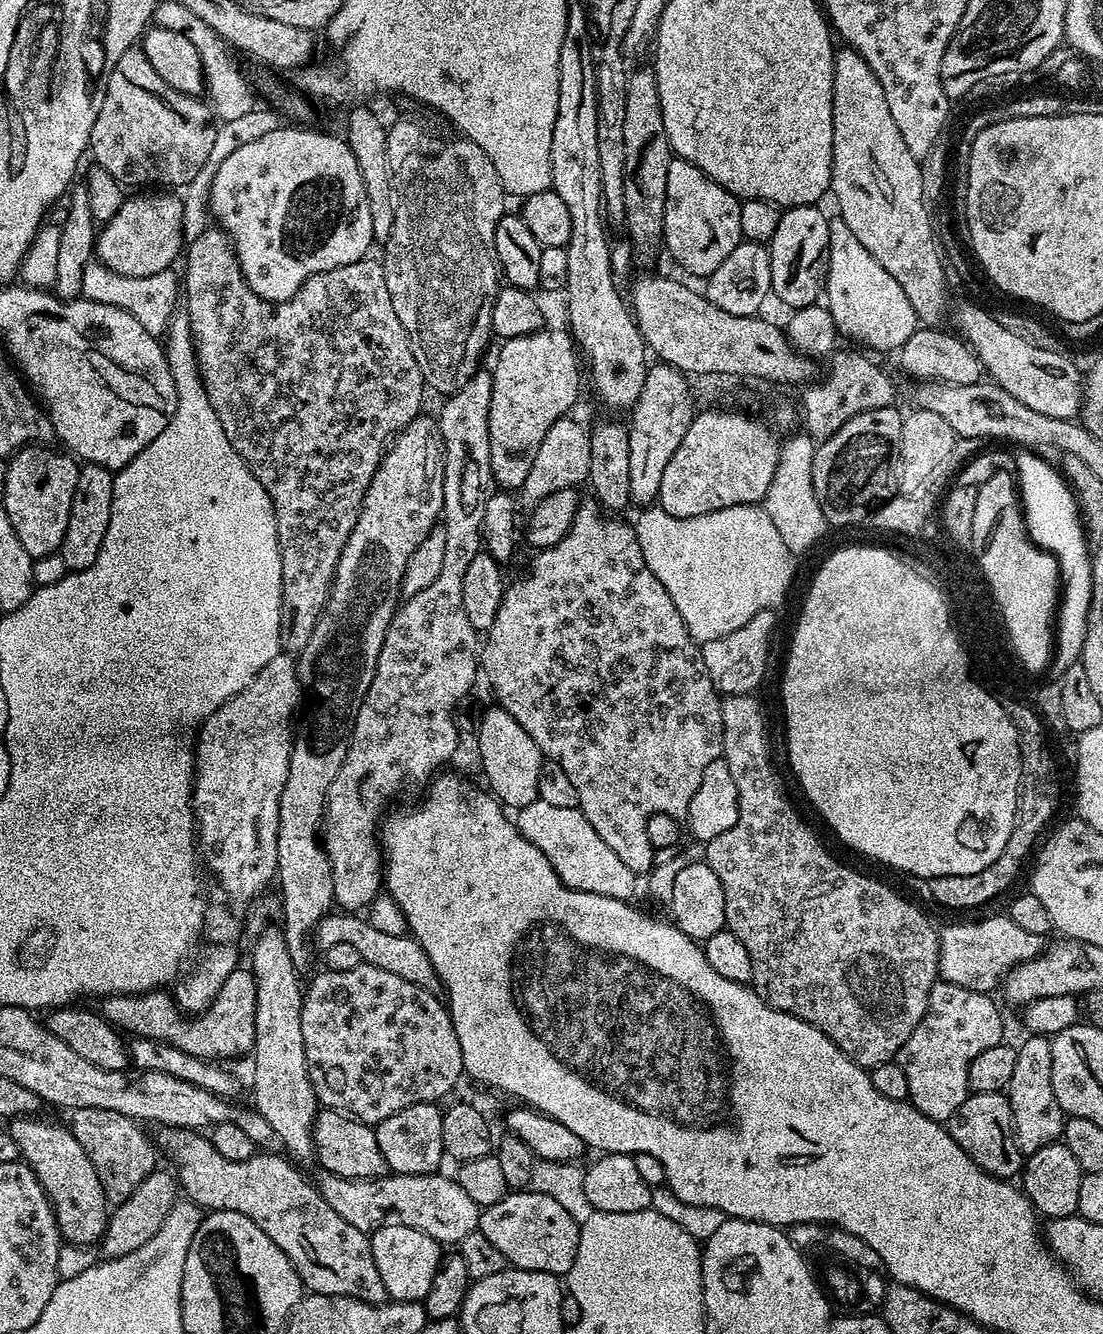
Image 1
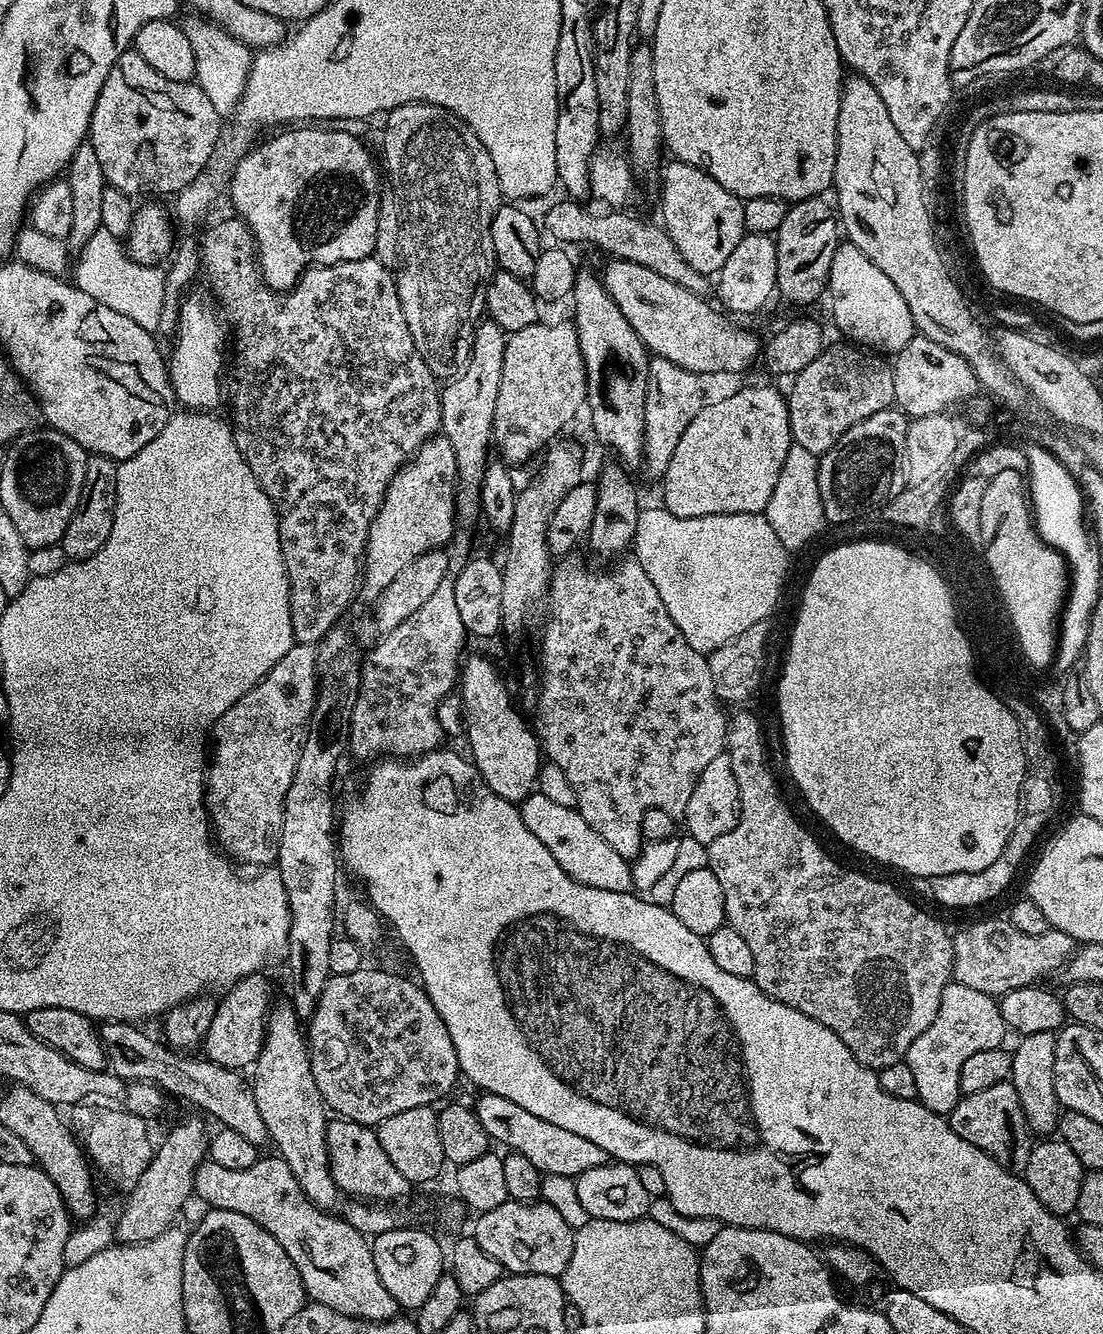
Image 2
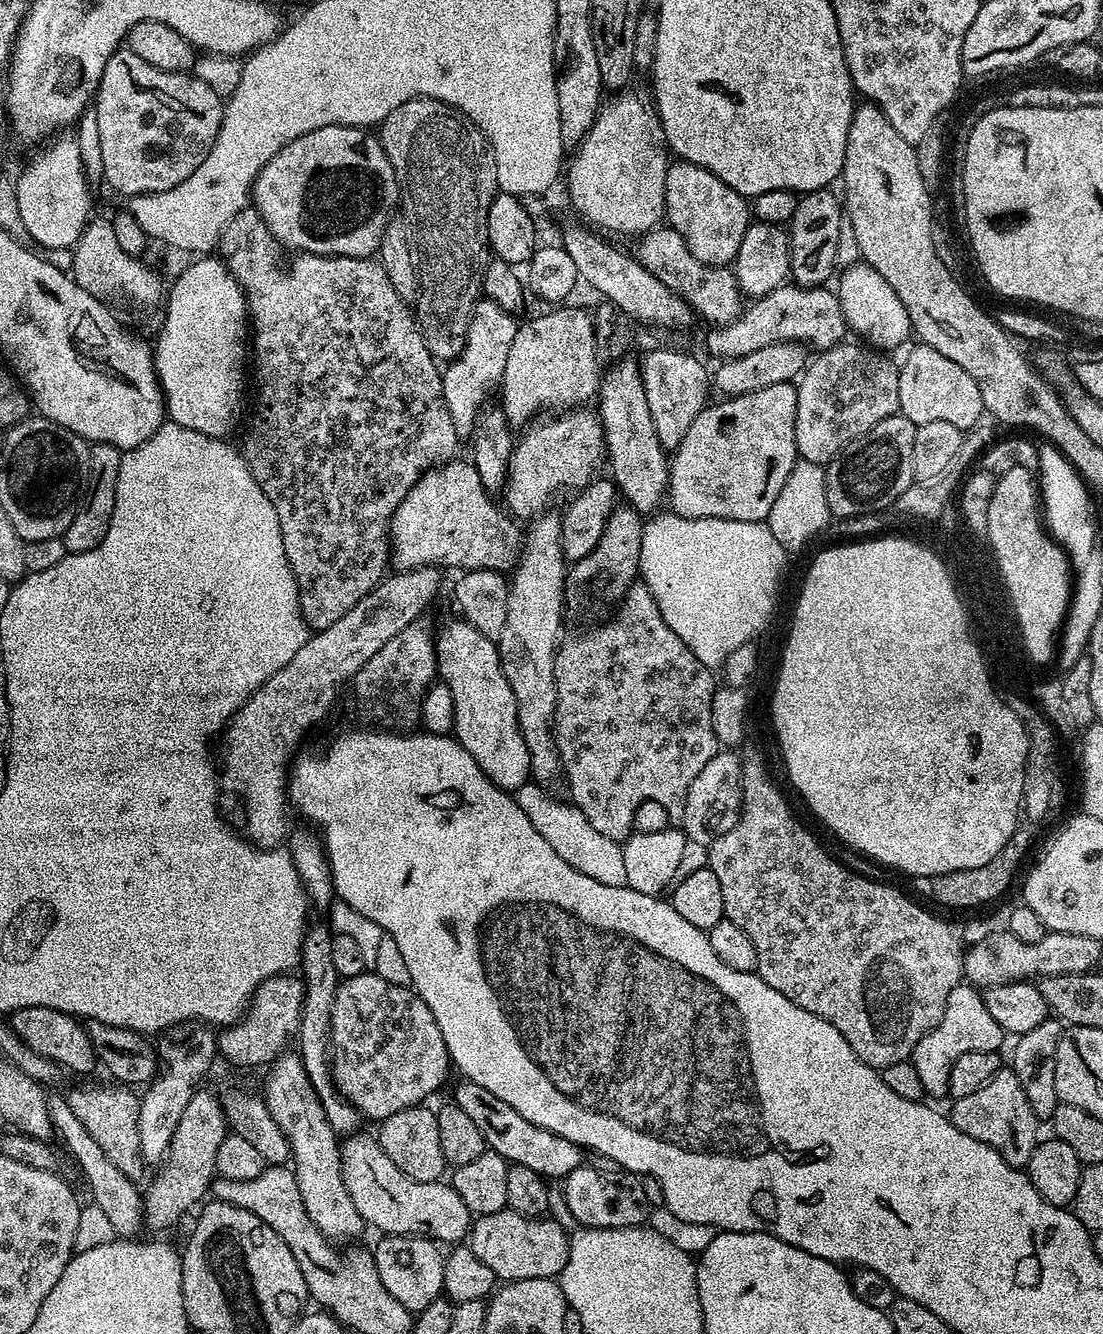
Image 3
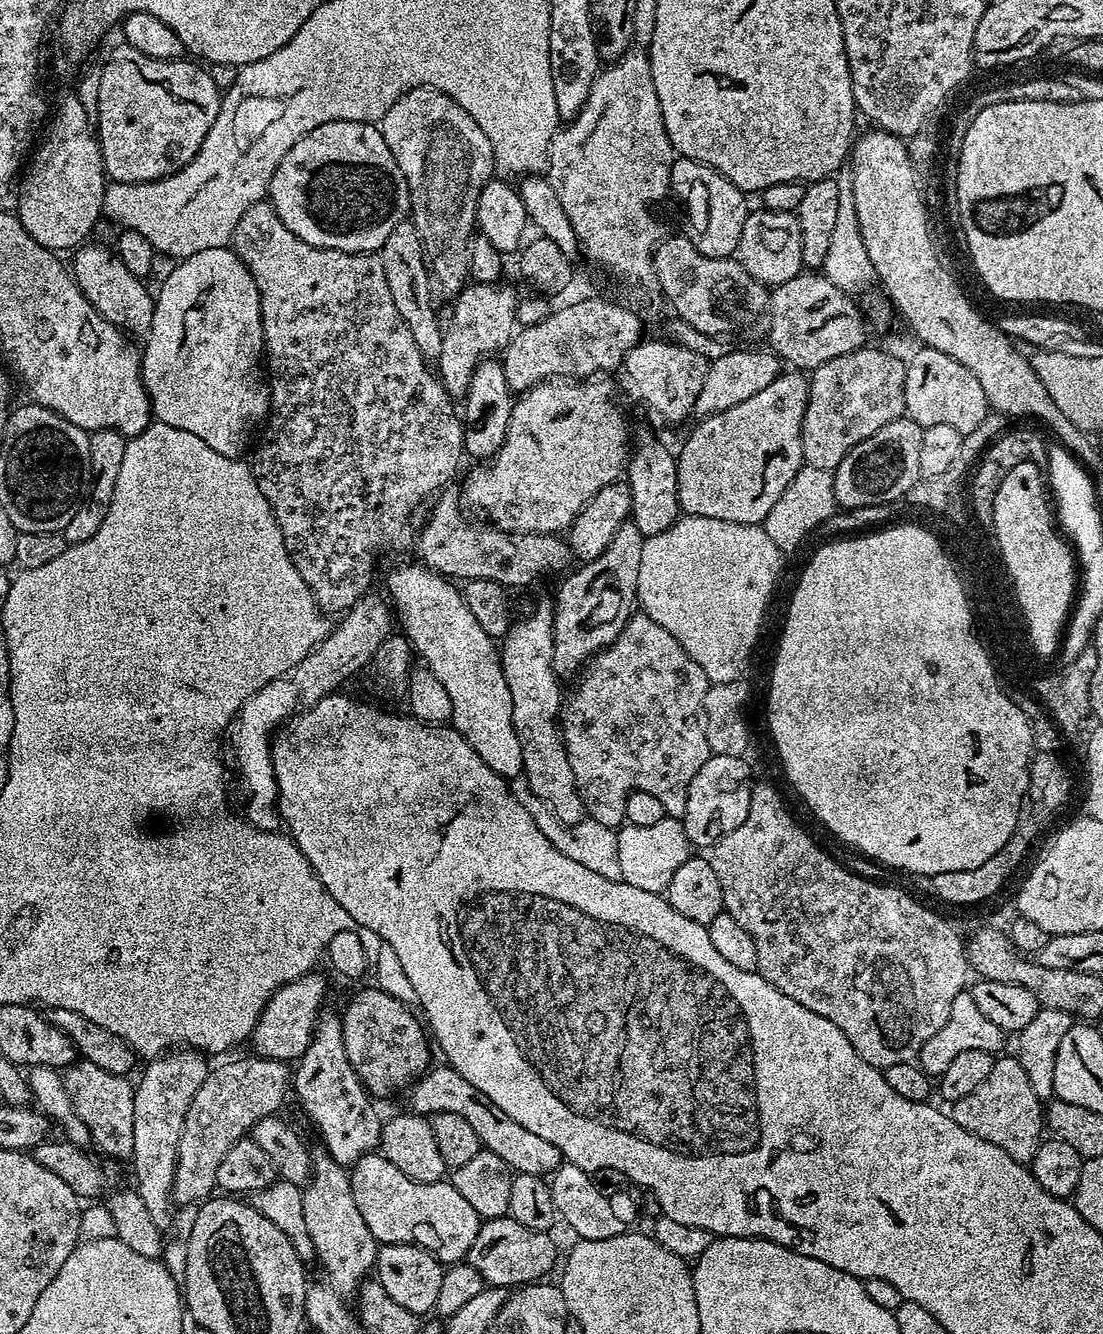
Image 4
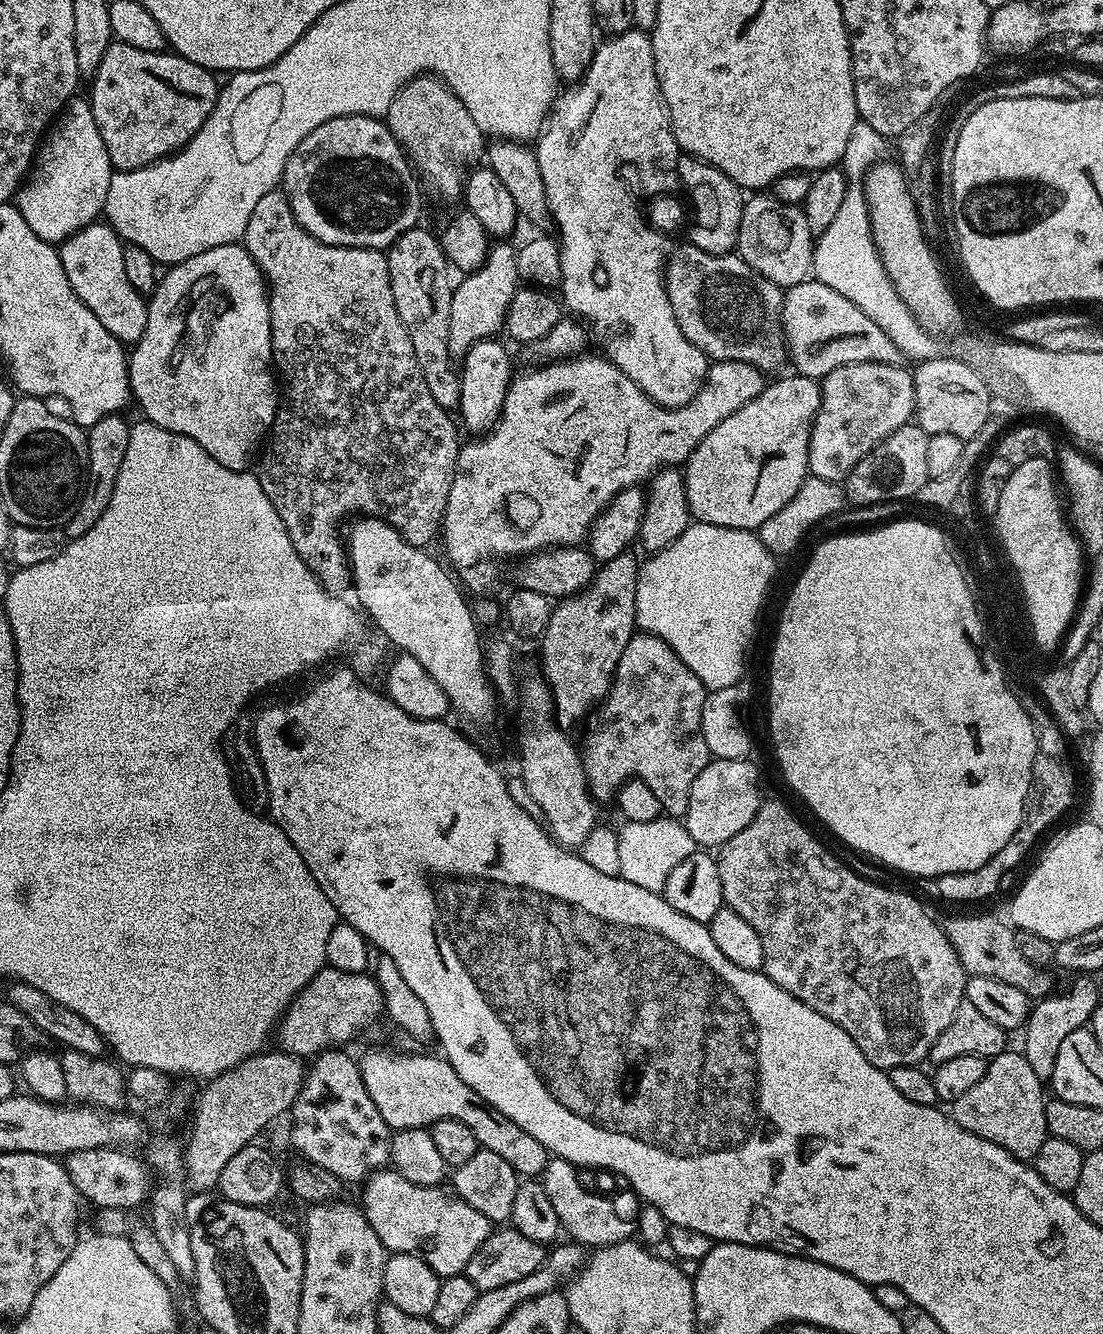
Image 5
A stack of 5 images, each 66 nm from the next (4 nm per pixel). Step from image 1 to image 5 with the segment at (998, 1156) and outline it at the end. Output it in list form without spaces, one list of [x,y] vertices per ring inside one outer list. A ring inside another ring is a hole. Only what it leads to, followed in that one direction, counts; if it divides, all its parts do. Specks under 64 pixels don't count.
[[[1005,1050],[995,1053],[988,1060],[986,1074],[962,1098],[951,1101],[950,1115],[970,1134],[1002,1146],[1011,1156],[1025,1162],[1031,1161],[1038,1154],[1042,1142],[1049,1137],[1046,1126],[1045,1085],[1034,1074],[1030,1062],[1026,1062],[1023,1051]]]

